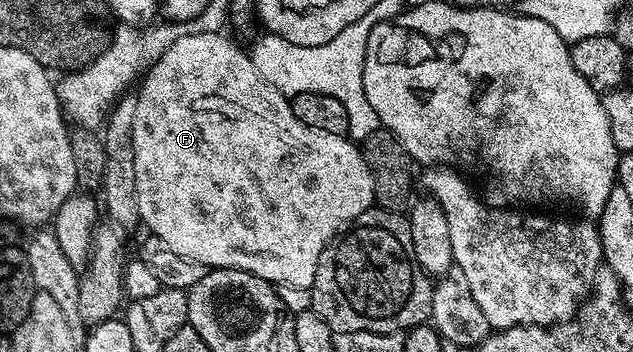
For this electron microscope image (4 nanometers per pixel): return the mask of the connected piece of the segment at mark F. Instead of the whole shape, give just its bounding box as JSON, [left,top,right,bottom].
[132,33,374,288]

